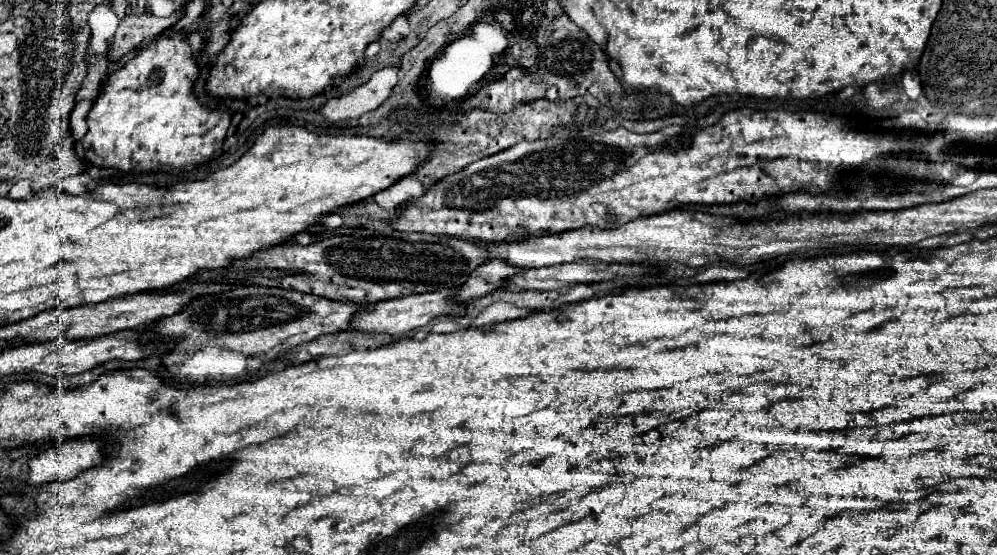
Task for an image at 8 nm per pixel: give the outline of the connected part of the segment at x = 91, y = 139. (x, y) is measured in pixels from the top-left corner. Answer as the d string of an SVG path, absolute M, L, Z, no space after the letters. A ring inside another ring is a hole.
M174 33L156 37L150 45L146 45L134 59L130 59L122 69L114 71L108 79L108 87L100 93L94 101L86 121L88 133L82 137L80 145L84 151L86 163L116 169L116 171L158 171L160 165L170 167L184 167L184 165L198 165L212 157L224 143L230 113L210 111L208 107L200 105L192 95L192 85L198 77L196 61L192 59L192 49L186 43L186 35Z

